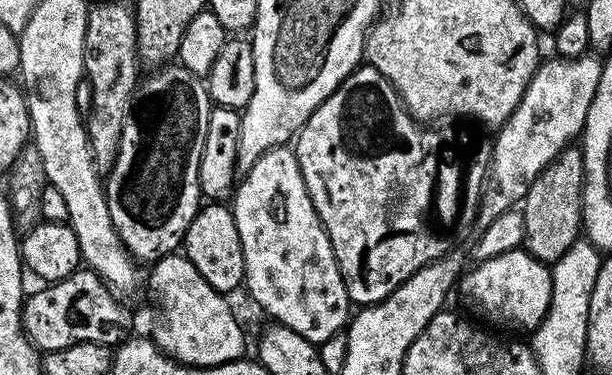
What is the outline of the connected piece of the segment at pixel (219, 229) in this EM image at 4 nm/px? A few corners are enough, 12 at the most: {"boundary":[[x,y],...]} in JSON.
{"boundary":[[205,202],[182,254],[215,291],[241,290],[231,206]]}

